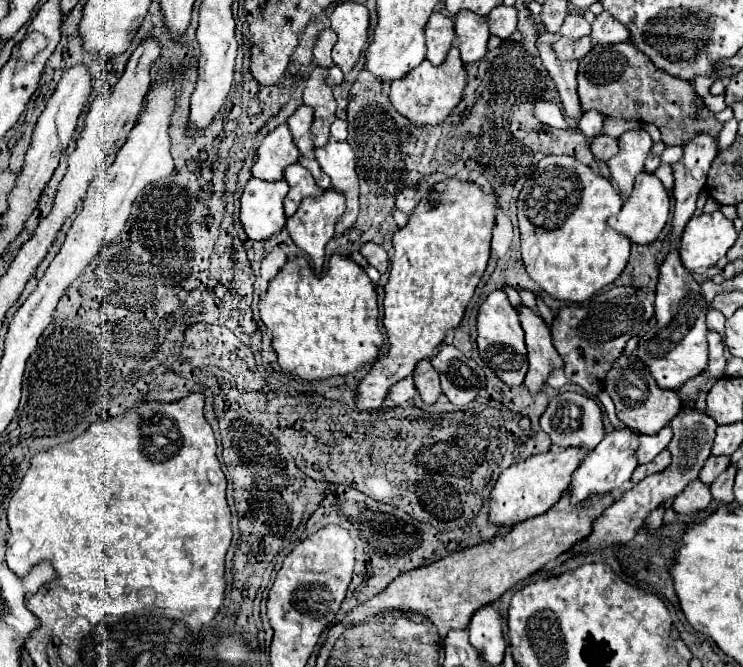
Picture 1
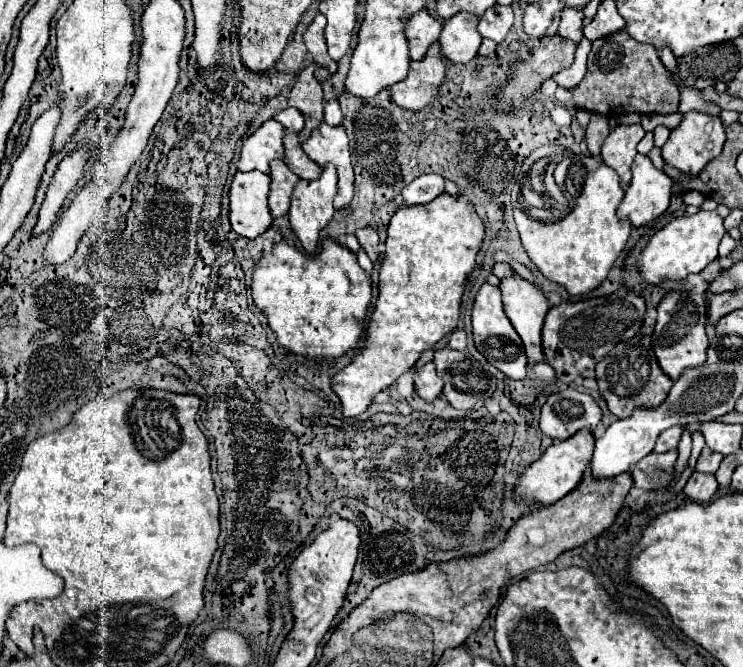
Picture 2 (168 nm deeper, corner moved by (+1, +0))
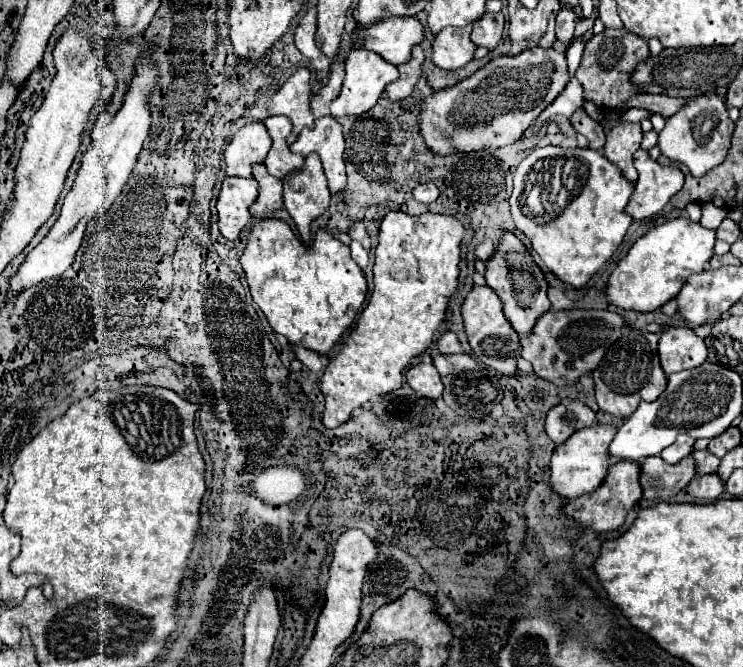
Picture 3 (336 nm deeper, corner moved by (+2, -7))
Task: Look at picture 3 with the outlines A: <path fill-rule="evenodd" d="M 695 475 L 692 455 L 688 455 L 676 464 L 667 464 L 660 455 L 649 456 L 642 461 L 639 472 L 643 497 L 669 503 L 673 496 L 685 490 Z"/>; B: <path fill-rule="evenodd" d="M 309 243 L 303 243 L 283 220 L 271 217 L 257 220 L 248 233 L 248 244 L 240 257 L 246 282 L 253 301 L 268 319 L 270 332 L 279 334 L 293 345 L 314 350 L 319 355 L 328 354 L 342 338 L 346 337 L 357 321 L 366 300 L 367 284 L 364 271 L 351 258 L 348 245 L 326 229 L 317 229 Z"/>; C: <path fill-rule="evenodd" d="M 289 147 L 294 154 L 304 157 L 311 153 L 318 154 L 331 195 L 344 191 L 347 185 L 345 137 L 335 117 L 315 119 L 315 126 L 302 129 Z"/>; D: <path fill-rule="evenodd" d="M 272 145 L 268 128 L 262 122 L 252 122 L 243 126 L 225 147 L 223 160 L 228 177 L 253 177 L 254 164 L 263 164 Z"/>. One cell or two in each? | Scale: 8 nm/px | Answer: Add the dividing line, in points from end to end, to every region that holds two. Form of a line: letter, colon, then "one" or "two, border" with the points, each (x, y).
A: one
B: one
C: one
D: one

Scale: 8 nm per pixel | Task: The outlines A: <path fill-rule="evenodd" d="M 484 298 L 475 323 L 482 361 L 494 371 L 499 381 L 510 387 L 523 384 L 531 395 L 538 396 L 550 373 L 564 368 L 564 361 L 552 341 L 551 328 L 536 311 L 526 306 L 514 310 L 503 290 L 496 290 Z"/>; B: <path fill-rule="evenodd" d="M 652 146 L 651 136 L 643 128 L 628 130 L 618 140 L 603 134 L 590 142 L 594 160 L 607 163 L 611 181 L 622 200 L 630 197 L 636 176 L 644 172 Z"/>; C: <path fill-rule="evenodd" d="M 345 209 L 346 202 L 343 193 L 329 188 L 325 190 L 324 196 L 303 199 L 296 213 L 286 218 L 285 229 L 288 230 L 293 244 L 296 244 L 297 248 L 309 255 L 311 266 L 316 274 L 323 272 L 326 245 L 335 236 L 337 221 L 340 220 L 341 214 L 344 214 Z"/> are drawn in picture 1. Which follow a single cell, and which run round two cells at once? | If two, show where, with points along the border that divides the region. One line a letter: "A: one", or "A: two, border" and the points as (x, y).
A: two, border (518, 311), (528, 362), (523, 383)
B: two, border (617, 140), (617, 152), (607, 164)
C: one

